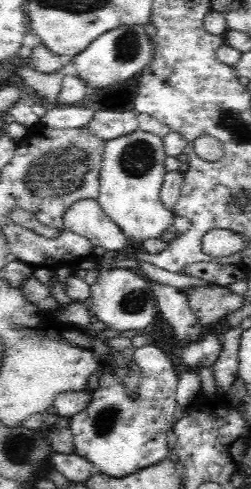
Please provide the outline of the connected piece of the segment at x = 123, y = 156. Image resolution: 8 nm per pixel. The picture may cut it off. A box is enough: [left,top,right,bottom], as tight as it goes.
[97,130,176,245]

